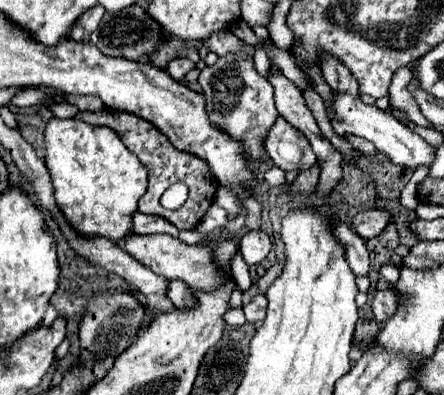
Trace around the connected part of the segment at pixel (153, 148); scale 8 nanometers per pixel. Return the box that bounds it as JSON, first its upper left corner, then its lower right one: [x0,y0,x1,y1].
[76,110,218,230]

